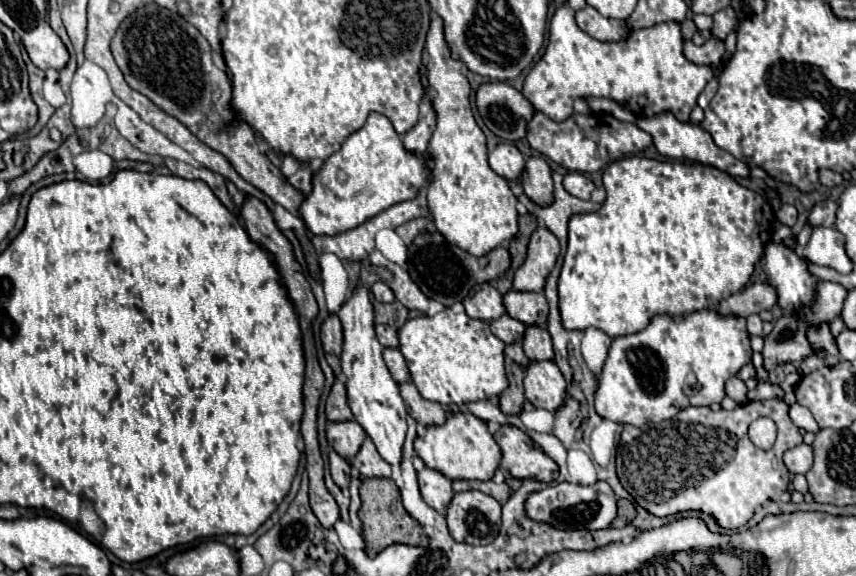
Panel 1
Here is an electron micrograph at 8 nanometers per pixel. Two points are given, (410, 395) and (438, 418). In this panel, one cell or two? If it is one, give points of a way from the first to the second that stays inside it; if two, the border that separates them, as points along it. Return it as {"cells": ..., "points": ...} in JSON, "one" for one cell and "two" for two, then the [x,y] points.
{"cells":"one","points":[[423,412]]}

